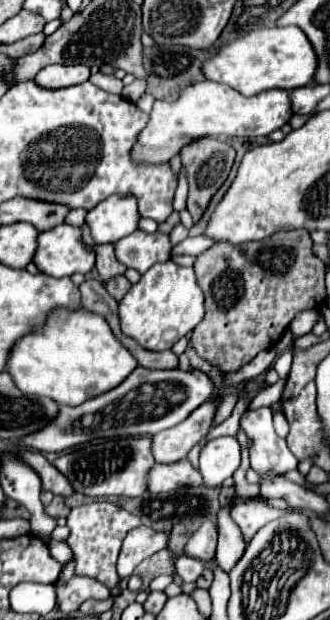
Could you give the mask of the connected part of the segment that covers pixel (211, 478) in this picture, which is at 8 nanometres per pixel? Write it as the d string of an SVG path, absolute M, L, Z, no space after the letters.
M217 437L201 447L199 471L203 483L219 487L241 465L241 447L235 437Z

